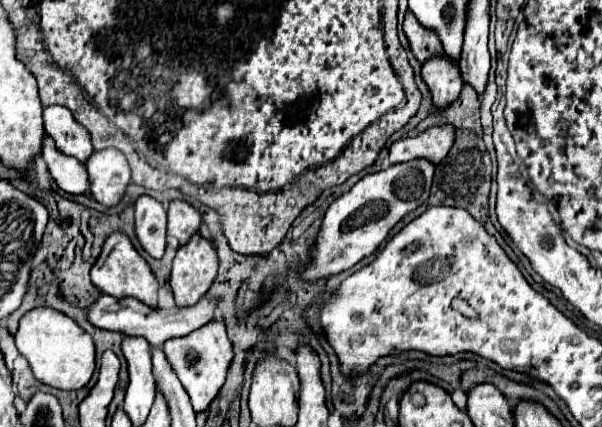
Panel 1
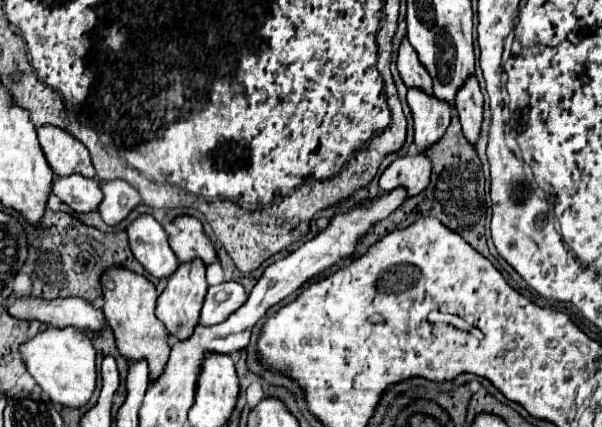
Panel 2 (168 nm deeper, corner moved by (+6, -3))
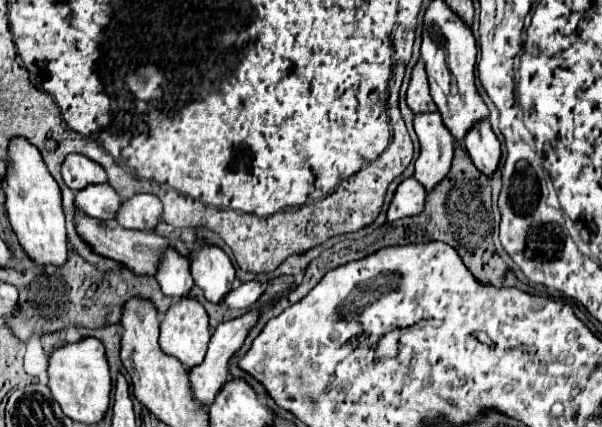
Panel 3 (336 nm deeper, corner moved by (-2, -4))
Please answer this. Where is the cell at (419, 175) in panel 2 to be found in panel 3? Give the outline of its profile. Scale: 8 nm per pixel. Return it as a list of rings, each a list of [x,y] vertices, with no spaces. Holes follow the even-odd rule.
[[[412,177],[406,179],[394,193],[394,199],[388,207],[386,221],[394,223],[404,217],[420,215],[424,209],[424,201],[426,201],[426,191],[422,189],[422,185]]]

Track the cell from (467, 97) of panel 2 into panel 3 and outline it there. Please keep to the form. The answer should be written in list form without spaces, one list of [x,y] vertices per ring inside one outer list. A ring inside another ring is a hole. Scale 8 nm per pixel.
[[[490,121],[478,123],[470,131],[470,135],[466,135],[464,143],[466,143],[466,149],[476,169],[482,171],[482,175],[492,177],[500,163],[500,143],[490,127]]]

